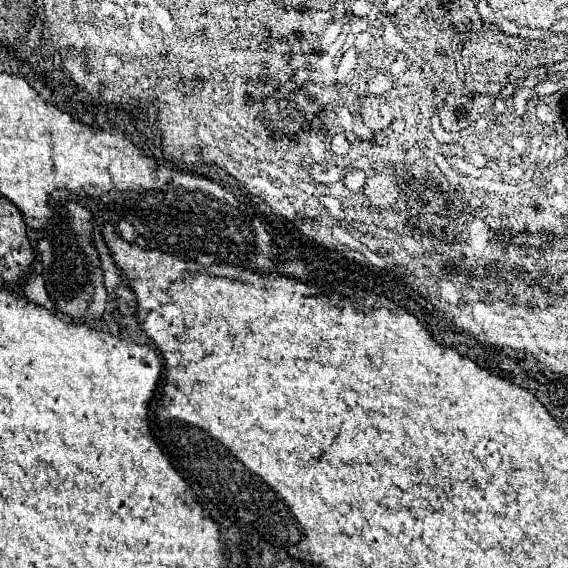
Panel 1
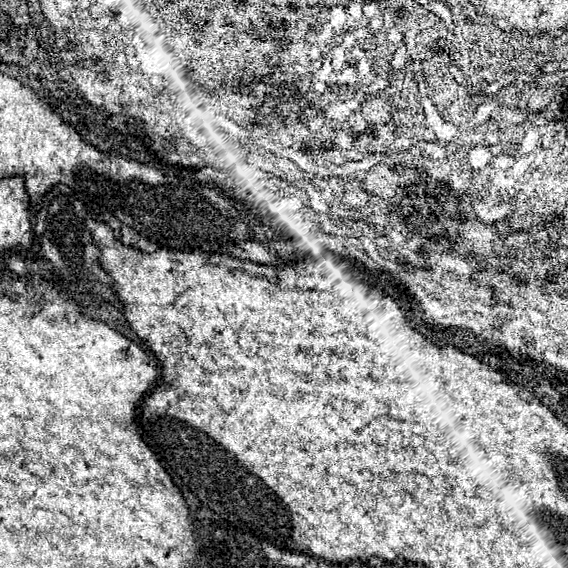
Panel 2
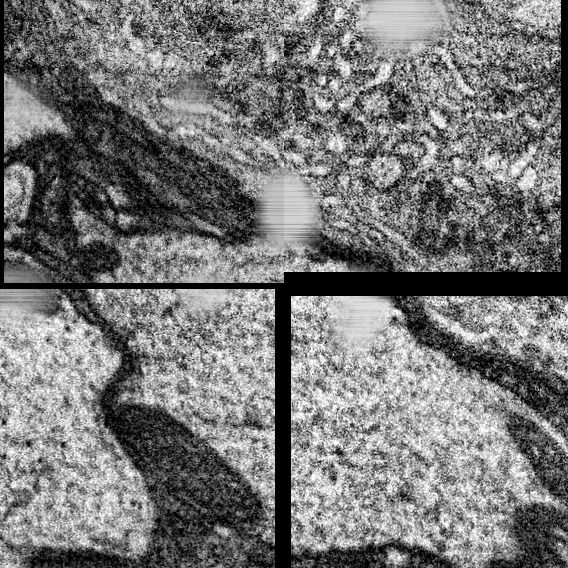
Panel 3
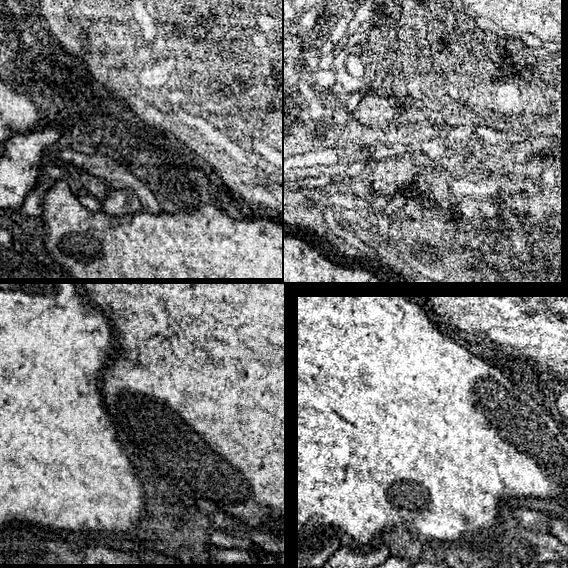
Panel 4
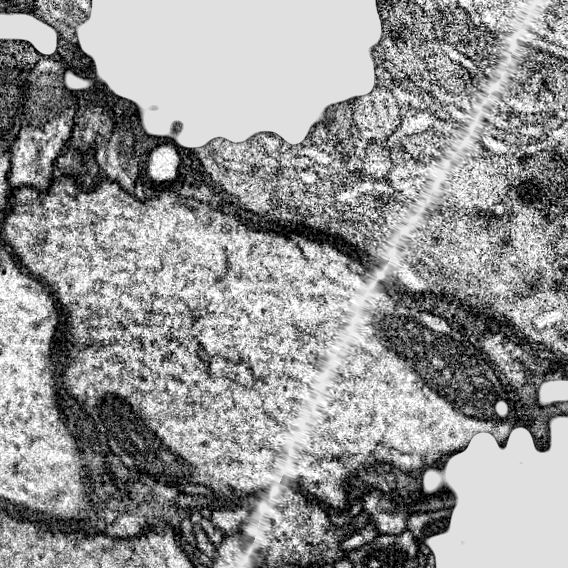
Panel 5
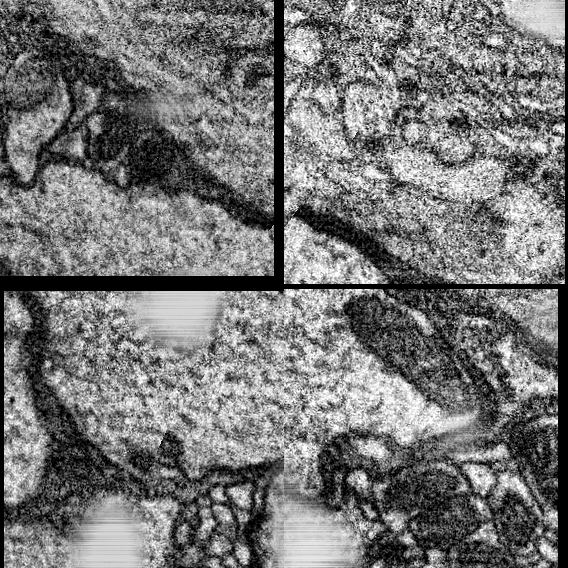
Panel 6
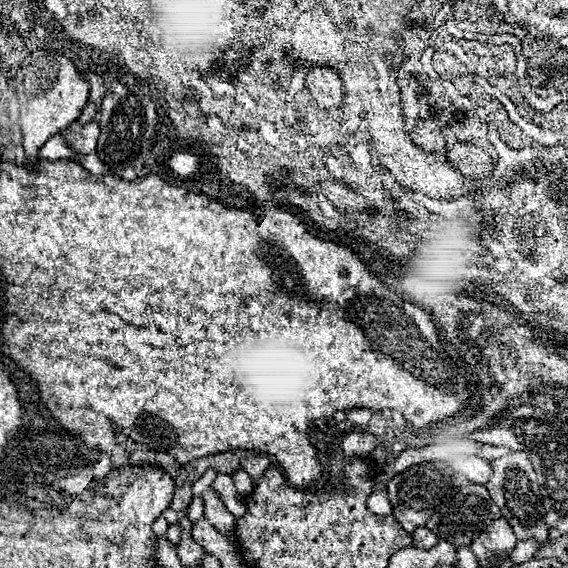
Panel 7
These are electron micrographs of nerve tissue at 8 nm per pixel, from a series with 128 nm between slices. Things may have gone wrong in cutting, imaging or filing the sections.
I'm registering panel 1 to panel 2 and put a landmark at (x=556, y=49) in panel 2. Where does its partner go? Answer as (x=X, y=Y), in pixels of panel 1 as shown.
(x=561, y=55)

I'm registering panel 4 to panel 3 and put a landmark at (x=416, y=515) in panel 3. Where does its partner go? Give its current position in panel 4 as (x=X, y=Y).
(x=424, y=516)

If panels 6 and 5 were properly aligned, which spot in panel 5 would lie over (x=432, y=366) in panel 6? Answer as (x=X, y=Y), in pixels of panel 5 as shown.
(x=439, y=369)

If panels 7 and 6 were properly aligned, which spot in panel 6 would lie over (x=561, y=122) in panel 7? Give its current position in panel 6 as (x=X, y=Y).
(x=556, y=119)

